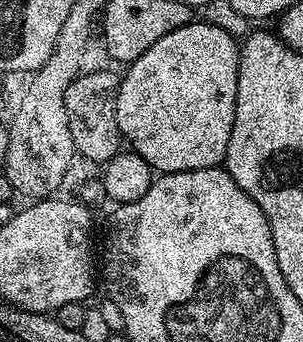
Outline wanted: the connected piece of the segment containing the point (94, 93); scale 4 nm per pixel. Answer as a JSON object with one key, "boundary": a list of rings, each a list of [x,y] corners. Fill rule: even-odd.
{"boundary":[[[87,69],[68,84],[64,108],[68,112],[68,128],[72,132],[75,151],[90,162],[105,164],[120,153],[124,139],[116,124],[116,96],[120,81],[119,71]]]}

